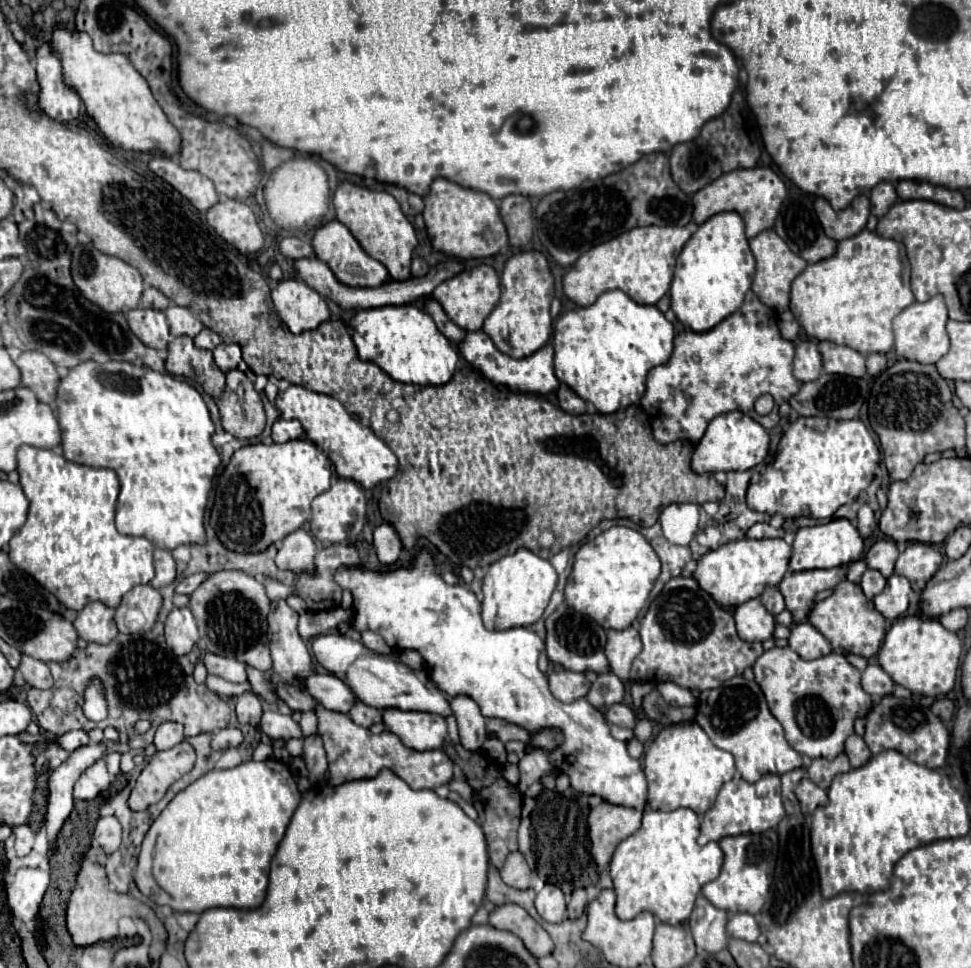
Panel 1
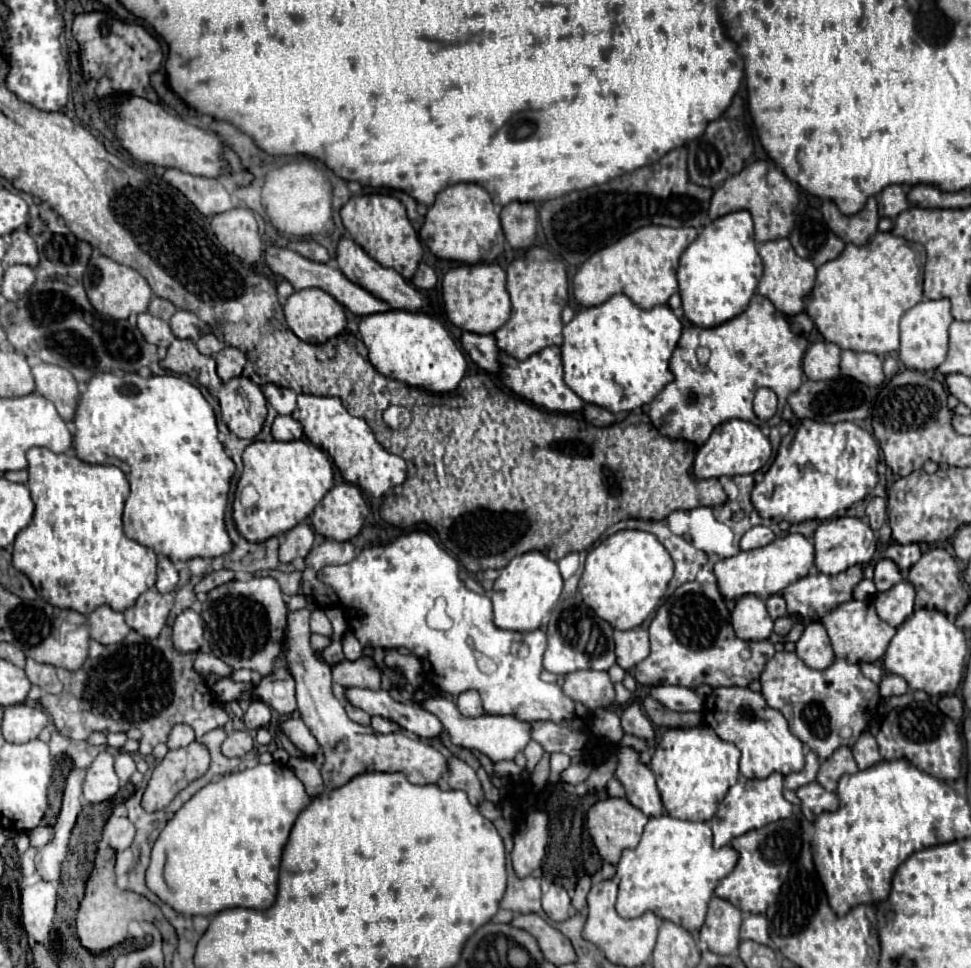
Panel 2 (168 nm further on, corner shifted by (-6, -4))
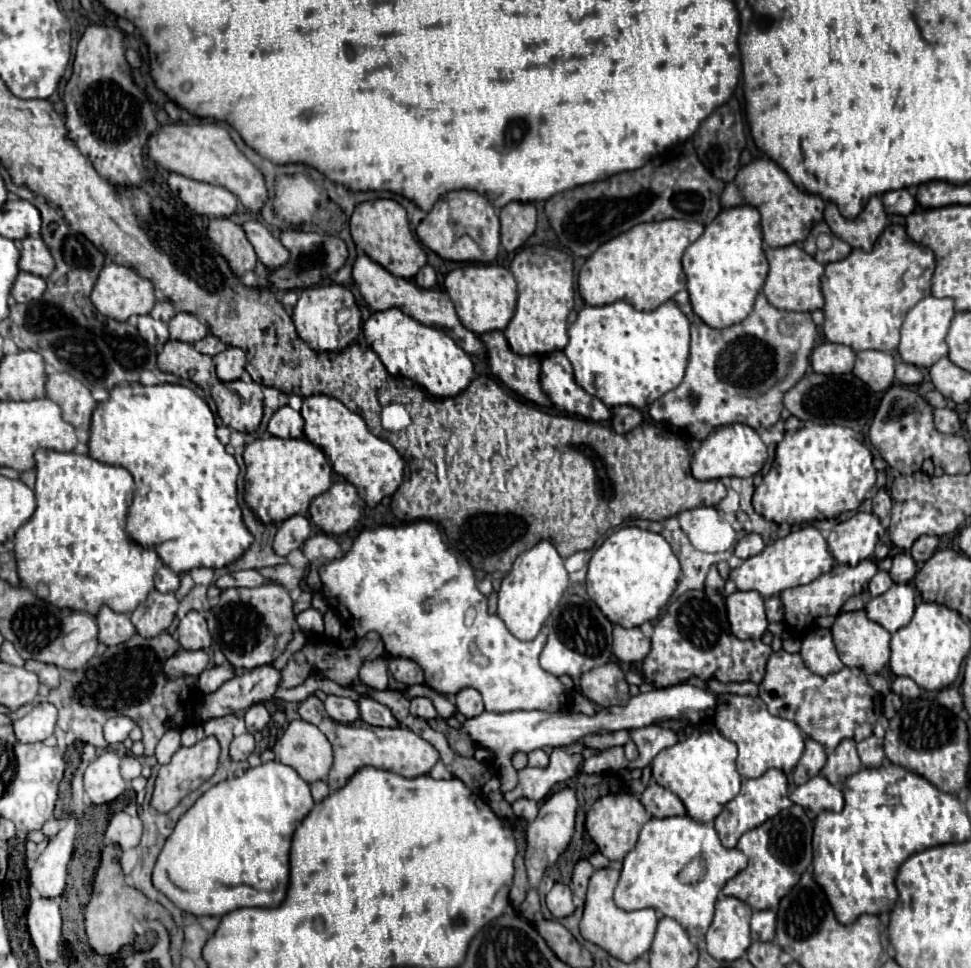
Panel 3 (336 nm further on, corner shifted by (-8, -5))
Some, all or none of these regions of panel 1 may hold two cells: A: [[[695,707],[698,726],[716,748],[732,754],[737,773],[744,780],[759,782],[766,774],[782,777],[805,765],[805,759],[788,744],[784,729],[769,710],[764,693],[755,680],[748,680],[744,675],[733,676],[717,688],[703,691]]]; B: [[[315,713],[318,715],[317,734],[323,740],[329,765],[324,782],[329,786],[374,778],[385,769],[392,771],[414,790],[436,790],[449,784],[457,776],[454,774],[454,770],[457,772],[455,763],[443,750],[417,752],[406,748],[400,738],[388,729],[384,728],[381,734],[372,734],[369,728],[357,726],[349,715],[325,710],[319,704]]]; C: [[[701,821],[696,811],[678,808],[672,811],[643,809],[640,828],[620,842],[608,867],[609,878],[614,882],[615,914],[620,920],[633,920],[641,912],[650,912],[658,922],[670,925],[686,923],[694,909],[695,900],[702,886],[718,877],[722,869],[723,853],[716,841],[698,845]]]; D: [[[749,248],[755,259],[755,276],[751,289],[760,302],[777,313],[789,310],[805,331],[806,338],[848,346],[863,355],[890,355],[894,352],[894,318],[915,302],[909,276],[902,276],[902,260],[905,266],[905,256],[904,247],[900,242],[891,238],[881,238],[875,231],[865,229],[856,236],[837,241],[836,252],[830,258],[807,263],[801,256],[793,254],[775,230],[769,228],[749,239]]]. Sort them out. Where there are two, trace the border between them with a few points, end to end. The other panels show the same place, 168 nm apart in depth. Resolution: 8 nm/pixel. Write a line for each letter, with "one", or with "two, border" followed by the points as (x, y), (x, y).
A: one
B: one
C: one
D: two, border (807, 263), (791, 281), (789, 309)

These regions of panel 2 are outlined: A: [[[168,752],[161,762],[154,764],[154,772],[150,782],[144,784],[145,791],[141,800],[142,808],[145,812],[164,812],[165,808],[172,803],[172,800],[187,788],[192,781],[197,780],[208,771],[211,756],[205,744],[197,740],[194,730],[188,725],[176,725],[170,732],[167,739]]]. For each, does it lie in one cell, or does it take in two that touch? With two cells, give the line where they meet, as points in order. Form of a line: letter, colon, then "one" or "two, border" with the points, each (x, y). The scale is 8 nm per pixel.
A: two, border (197, 740), (181, 747), (169, 749)

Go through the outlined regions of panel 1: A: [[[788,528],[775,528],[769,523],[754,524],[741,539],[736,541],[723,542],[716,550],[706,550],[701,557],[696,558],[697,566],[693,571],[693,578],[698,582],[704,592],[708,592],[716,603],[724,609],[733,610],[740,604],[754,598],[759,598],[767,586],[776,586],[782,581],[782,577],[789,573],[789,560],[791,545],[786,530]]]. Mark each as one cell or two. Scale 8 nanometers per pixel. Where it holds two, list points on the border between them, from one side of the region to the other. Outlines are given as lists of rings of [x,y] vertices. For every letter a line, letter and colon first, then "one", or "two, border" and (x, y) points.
A: two, border (744, 536), (752, 538), (787, 538)

